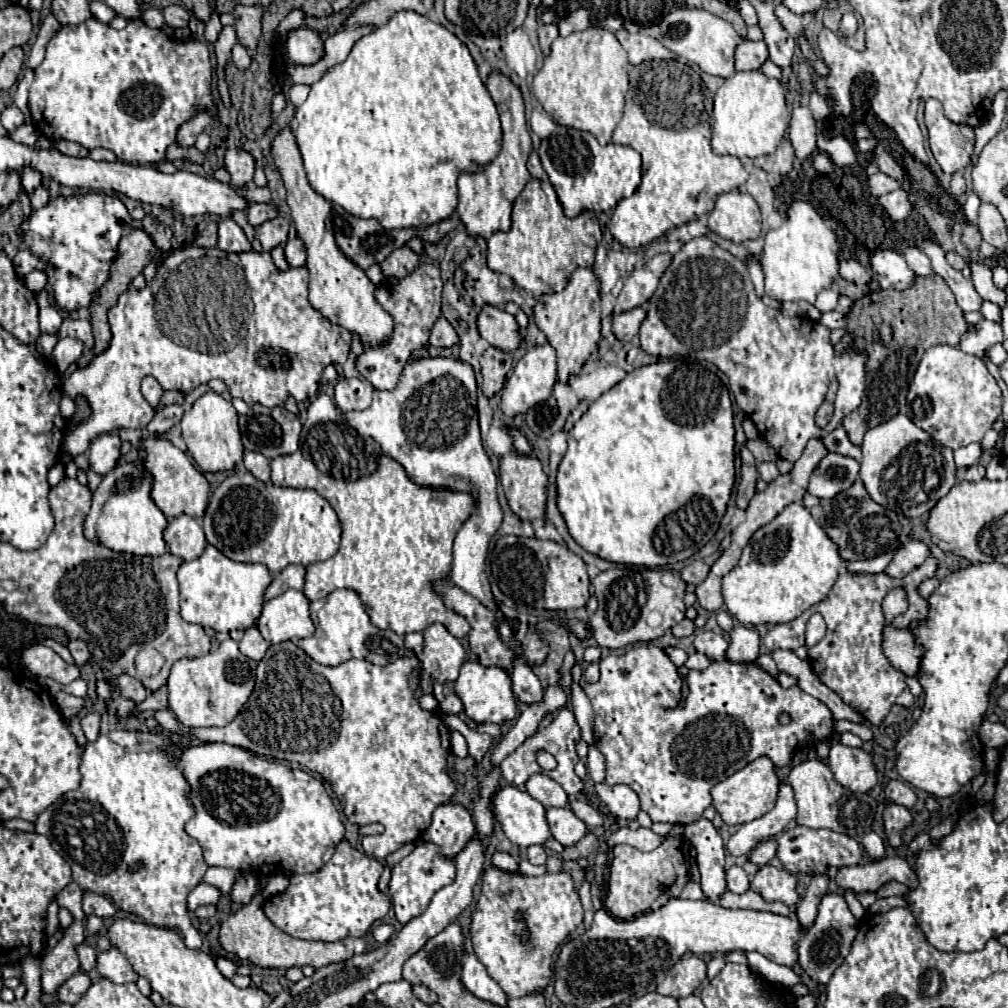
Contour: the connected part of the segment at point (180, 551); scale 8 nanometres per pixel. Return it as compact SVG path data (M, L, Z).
M186 514L168 520L164 540L168 544L168 550L172 554L180 556L182 560L198 558L208 544L198 520L192 516L186 516Z

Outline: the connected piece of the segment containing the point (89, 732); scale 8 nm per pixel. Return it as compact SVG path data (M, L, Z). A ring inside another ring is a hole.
M90 712L86 718L82 718L82 730L86 734L86 740L94 742L98 738L98 730L100 730L100 716Z

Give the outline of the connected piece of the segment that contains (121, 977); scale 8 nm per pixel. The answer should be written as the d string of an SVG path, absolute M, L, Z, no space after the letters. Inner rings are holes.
M116 948L98 952L96 970L102 978L112 980L114 984L126 984L126 982L136 982L138 980L138 974L132 970L132 964Z

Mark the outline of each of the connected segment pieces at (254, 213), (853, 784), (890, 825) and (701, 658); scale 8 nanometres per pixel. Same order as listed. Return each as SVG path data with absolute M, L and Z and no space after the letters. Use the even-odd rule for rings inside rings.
M274 202L270 204L252 204L246 212L246 218L252 226L260 226L266 220L272 220L278 216L278 206Z
M832 744L828 754L828 766L834 774L834 780L838 780L838 784L854 794L868 792L878 782L872 756L860 748Z
M888 804L884 808L884 826L888 834L888 842L892 846L900 846L900 832L912 822L912 814L908 808L898 806L898 804Z
M695 652L692 655L689 655L685 666L688 669L694 669L694 670L702 670L704 668L707 668L709 666L709 663L711 663L711 660L698 652Z

